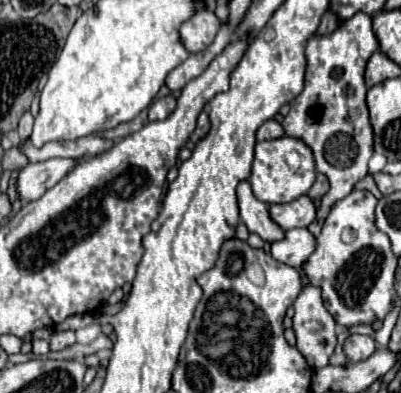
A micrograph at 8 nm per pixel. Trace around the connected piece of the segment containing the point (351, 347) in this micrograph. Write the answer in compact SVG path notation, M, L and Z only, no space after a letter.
M350 335L344 343L344 353L350 363L358 363L376 351L376 341L370 335Z

